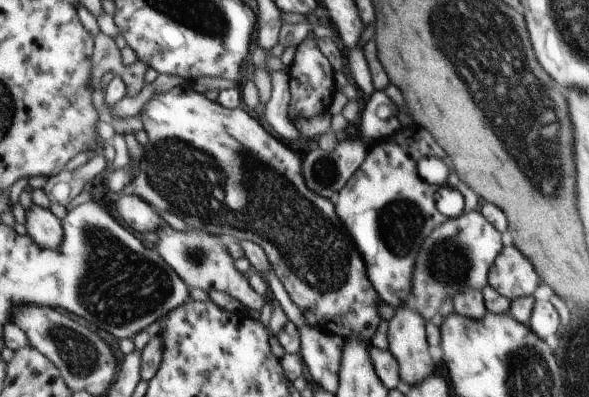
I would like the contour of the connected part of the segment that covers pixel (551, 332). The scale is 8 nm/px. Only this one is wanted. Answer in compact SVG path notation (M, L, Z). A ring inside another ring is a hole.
M534 300L528 327L547 345L550 344L550 348L556 348L560 321L556 309L549 300Z

